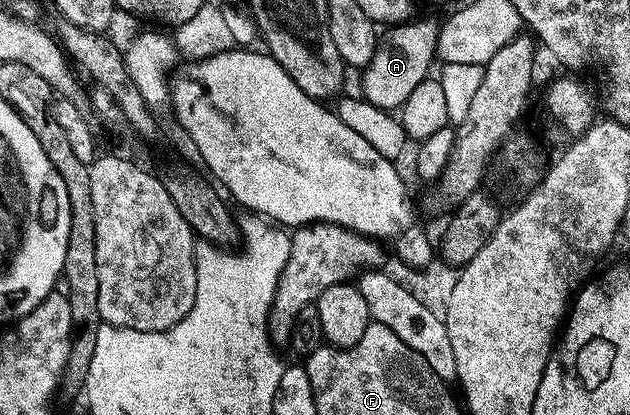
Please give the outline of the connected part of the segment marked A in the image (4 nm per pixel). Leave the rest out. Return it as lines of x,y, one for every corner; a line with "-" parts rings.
430,20
427,24
411,22
394,26
378,41
378,49
372,54
366,67
361,69
361,95
372,106
387,110
401,109
416,86
420,86
430,75
430,63
435,63
438,46
439,21

